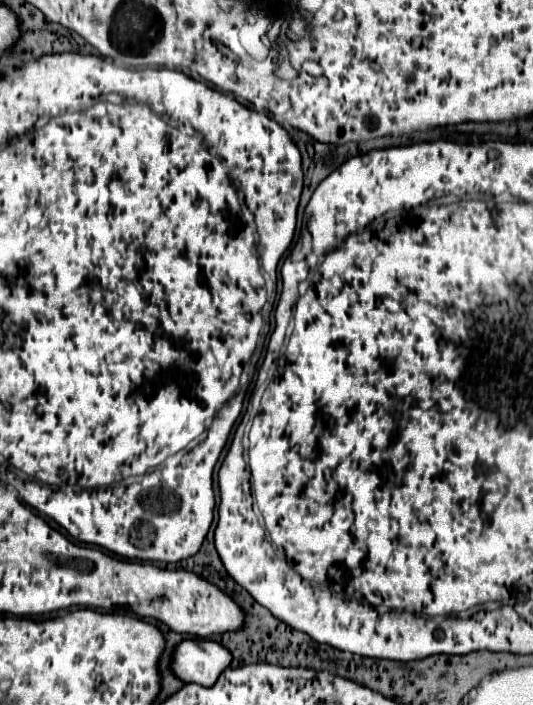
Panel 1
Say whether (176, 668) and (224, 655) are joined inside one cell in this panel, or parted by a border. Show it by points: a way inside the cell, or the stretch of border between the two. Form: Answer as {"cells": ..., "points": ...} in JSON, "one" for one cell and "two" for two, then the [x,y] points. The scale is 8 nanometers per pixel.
{"cells":"one","points":[[206,658]]}

